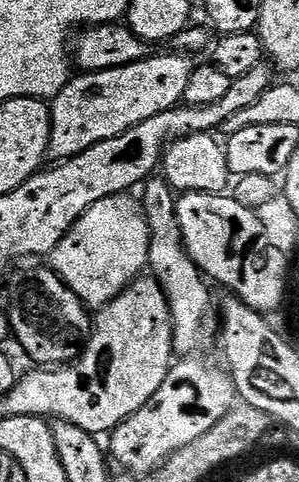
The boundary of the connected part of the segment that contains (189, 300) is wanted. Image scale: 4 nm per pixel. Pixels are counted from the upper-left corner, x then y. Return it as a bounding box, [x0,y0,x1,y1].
[140,175,216,355]

